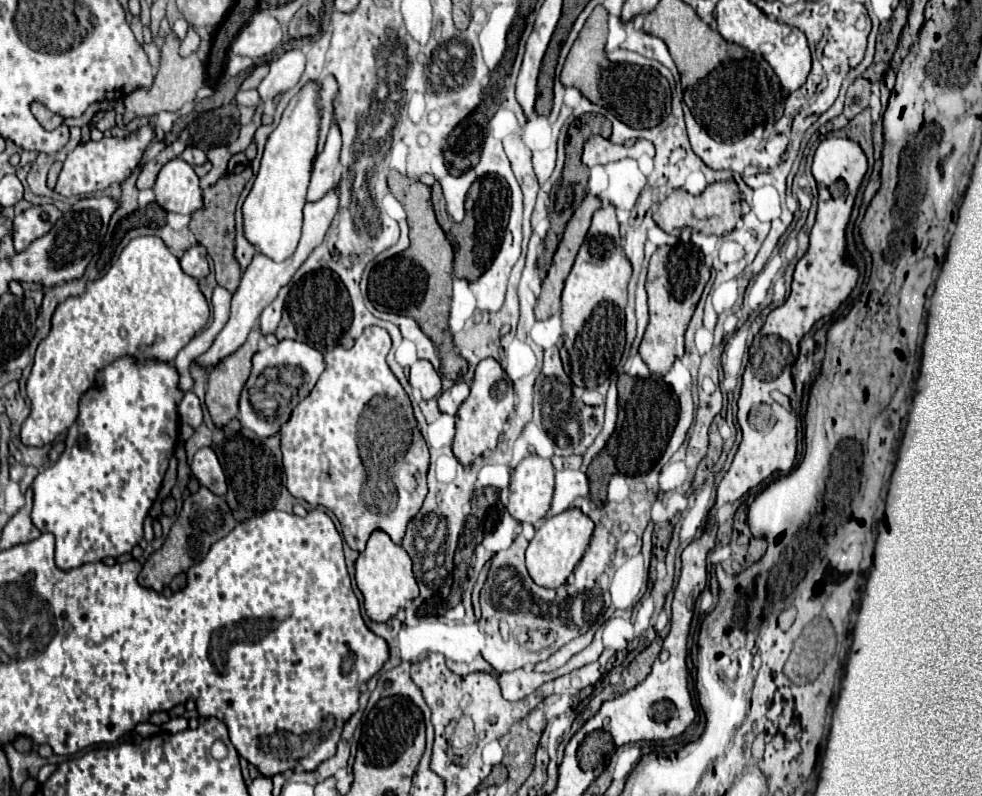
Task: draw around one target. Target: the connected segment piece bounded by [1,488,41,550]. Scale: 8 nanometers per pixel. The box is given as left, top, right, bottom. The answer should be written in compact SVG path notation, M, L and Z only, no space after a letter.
M29 488L25 492L25 506L5 524L5 528L1 532L1 548L3 550L11 548L15 544L31 542L41 536L41 532L35 528L35 524L31 520L31 506L33 506L33 490Z

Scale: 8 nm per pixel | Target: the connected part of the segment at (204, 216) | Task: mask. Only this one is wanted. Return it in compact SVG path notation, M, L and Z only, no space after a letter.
M245 168L241 174L225 174L225 176L221 176L213 186L209 186L205 190L205 194L203 194L203 204L205 206L191 216L191 224L189 224L189 230L195 234L195 242L201 244L215 262L215 274L217 274L219 286L225 286L231 292L239 286L239 278L241 278L239 264L233 258L235 204L237 204L237 198L241 194L241 190L245 188L245 184L247 184L247 180L251 176L253 174L251 174L249 168Z

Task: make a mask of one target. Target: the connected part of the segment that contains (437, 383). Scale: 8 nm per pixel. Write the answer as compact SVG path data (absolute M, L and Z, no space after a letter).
M417 360L411 366L409 372L409 384L425 398L435 398L441 394L441 378L437 374L437 370L433 368L433 364L429 360Z

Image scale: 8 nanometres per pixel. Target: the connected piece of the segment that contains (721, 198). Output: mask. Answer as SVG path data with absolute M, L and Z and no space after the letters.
M735 180L725 182L713 182L707 186L707 190L699 196L691 196L685 190L675 190L671 196L667 196L655 210L655 222L661 230L673 232L673 230L691 230L691 232L703 232L703 234L727 234L735 228L737 220L741 218L741 194L735 184Z

